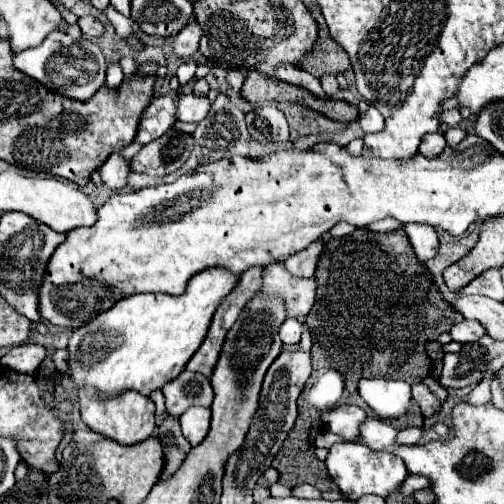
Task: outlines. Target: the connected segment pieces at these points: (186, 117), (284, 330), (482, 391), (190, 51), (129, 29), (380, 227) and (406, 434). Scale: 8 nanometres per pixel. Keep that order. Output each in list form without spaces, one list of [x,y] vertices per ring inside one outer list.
[[[192,93],[182,95],[176,105],[176,119],[184,123],[200,123],[208,115],[210,103],[206,97],[196,97]]]
[[[286,319],[280,325],[280,339],[284,345],[294,345],[300,341],[302,335],[302,323],[298,319]]]
[[[488,373],[482,381],[470,391],[470,395],[466,397],[466,403],[468,403],[468,405],[480,405],[480,403],[490,401],[490,382],[493,377],[494,374]]]
[[[190,23],[186,25],[176,37],[174,37],[174,53],[182,59],[190,59],[196,51],[198,51],[198,43],[200,43],[200,37],[202,37],[202,29],[196,25],[196,23]]]
[[[108,7],[108,9],[106,9],[106,17],[108,17],[108,21],[112,23],[112,27],[116,29],[116,33],[118,33],[120,37],[128,39],[128,37],[132,37],[132,35],[134,35],[134,21],[132,21],[132,19],[128,19],[128,17],[120,15],[120,13],[118,13],[118,11],[114,11],[112,7]]]
[[[386,217],[386,219],[382,219],[382,221],[374,221],[374,223],[370,223],[370,227],[368,227],[368,229],[372,229],[372,231],[384,231],[384,233],[388,233],[388,231],[402,229],[402,227],[404,227],[404,223],[400,223],[398,219]]]
[[[404,429],[400,433],[400,443],[420,443],[422,441],[422,435],[424,435],[424,429]]]

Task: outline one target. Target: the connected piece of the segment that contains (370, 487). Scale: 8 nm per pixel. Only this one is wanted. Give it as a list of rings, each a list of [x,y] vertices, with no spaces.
[[[342,441],[342,443],[332,445],[324,463],[326,463],[326,469],[328,469],[330,477],[332,477],[332,481],[338,485],[342,495],[346,499],[350,499],[350,501],[356,501],[358,497],[362,497],[366,493],[388,497],[408,477],[408,469],[406,469],[406,465],[404,465],[404,461],[400,457],[384,453],[384,451],[382,453],[370,451],[362,443],[346,443],[346,441]]]

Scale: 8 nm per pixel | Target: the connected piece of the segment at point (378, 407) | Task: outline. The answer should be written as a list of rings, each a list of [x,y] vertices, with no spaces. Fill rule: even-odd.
[[[362,379],[360,397],[380,419],[402,419],[410,409],[411,385],[402,380]]]

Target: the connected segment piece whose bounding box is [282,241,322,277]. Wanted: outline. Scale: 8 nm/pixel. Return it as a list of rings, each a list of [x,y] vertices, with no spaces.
[[[314,241],[304,251],[296,253],[294,257],[290,255],[282,263],[284,263],[286,271],[290,271],[294,277],[314,277],[314,269],[316,269],[320,253],[322,253],[322,243]]]

